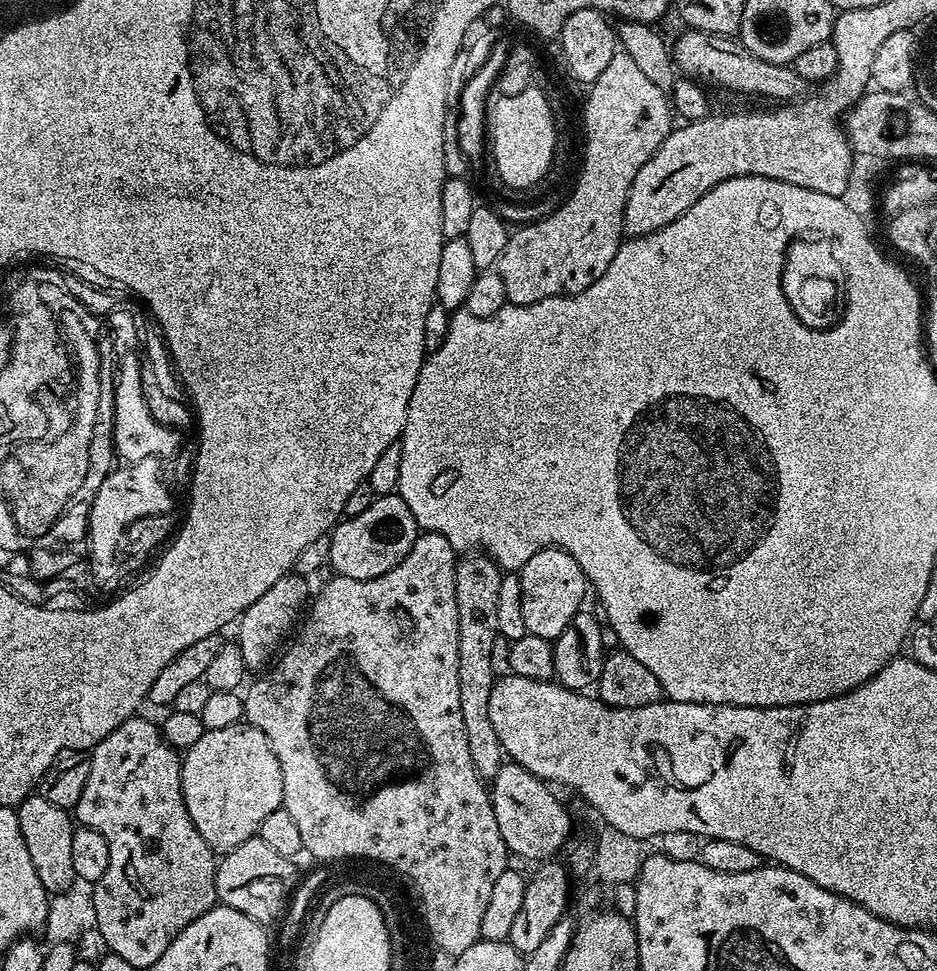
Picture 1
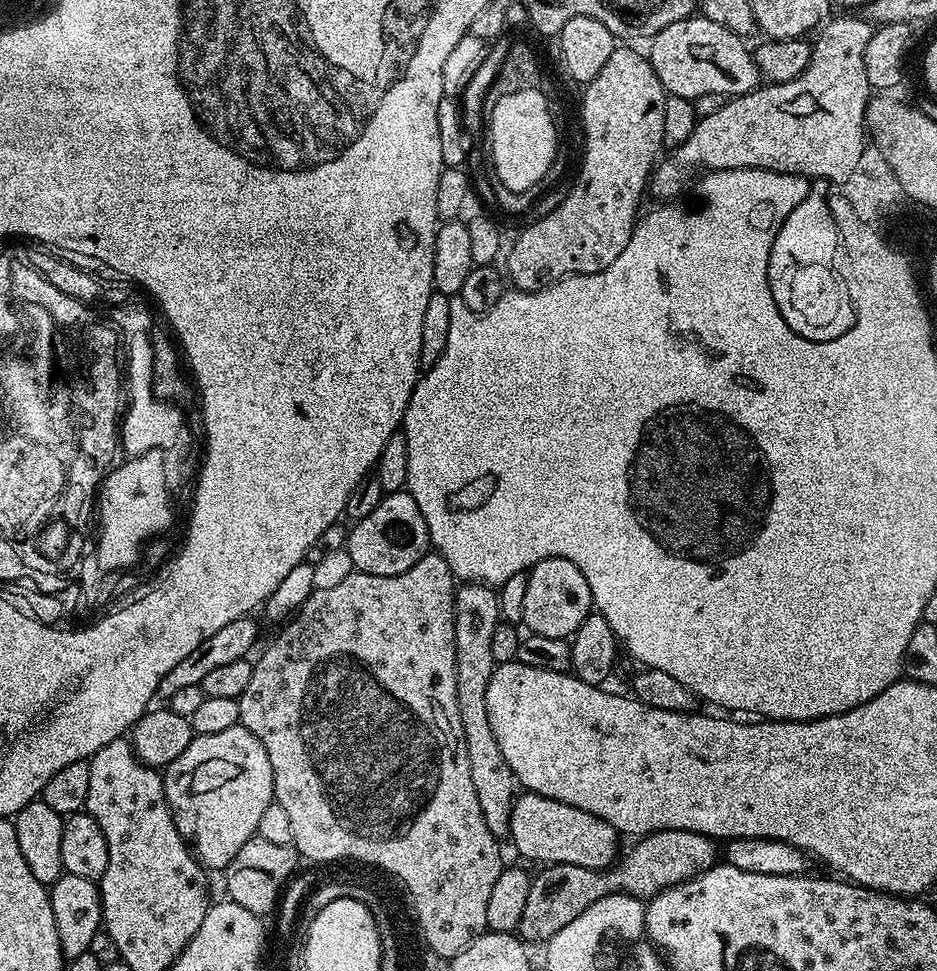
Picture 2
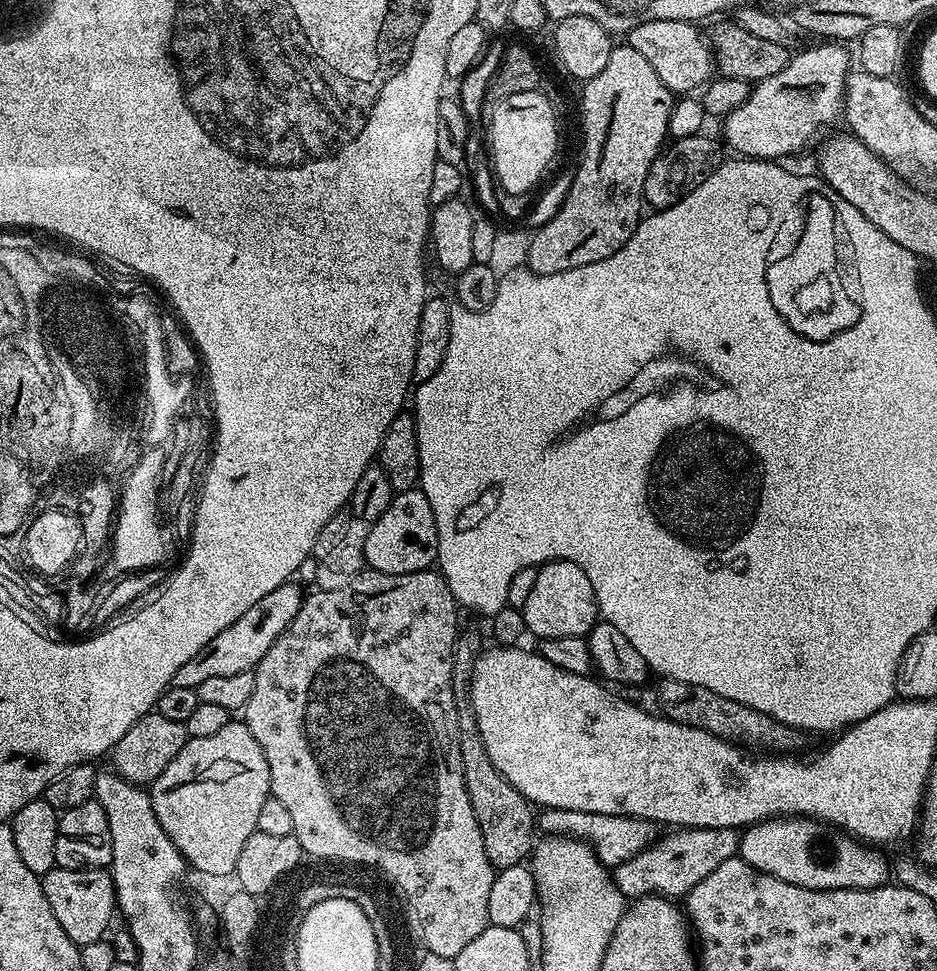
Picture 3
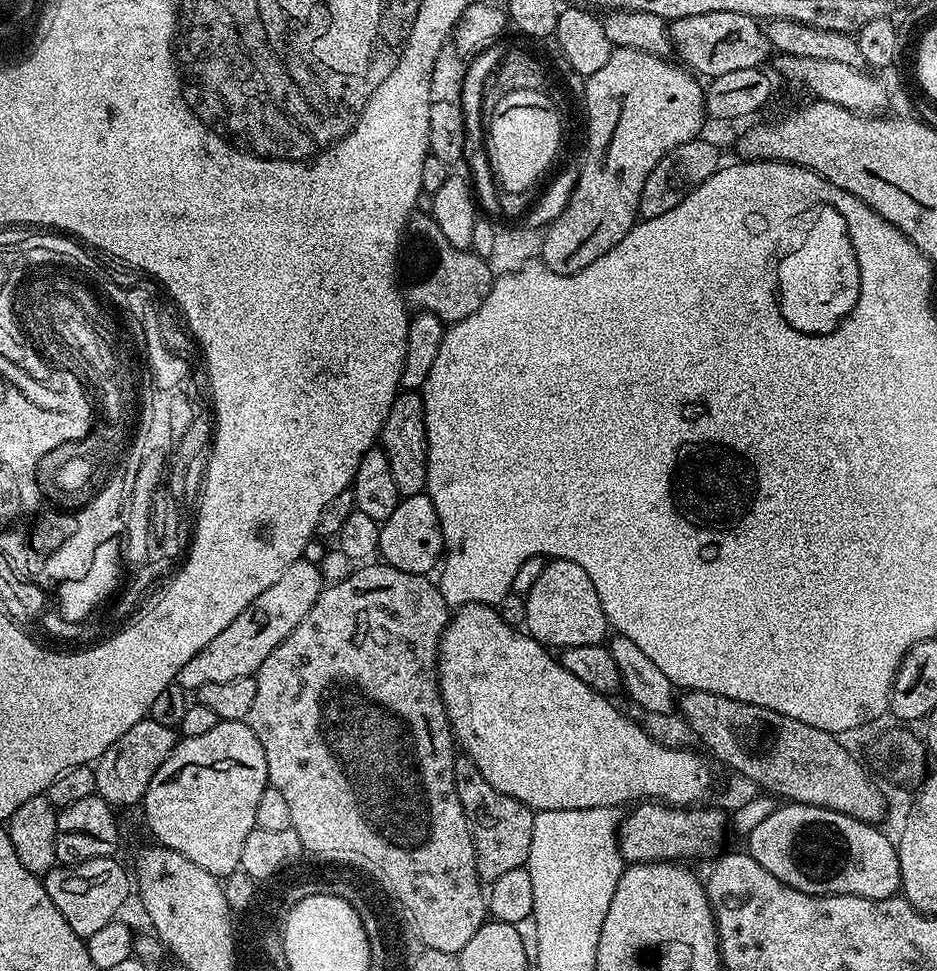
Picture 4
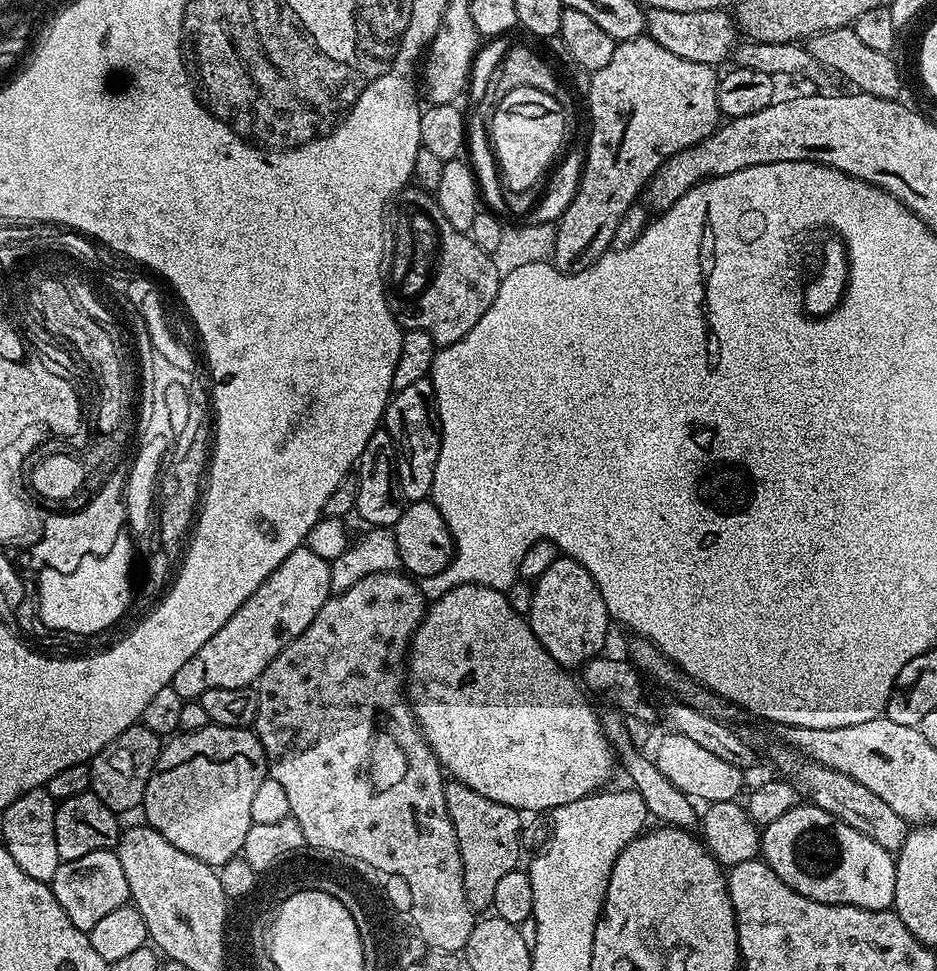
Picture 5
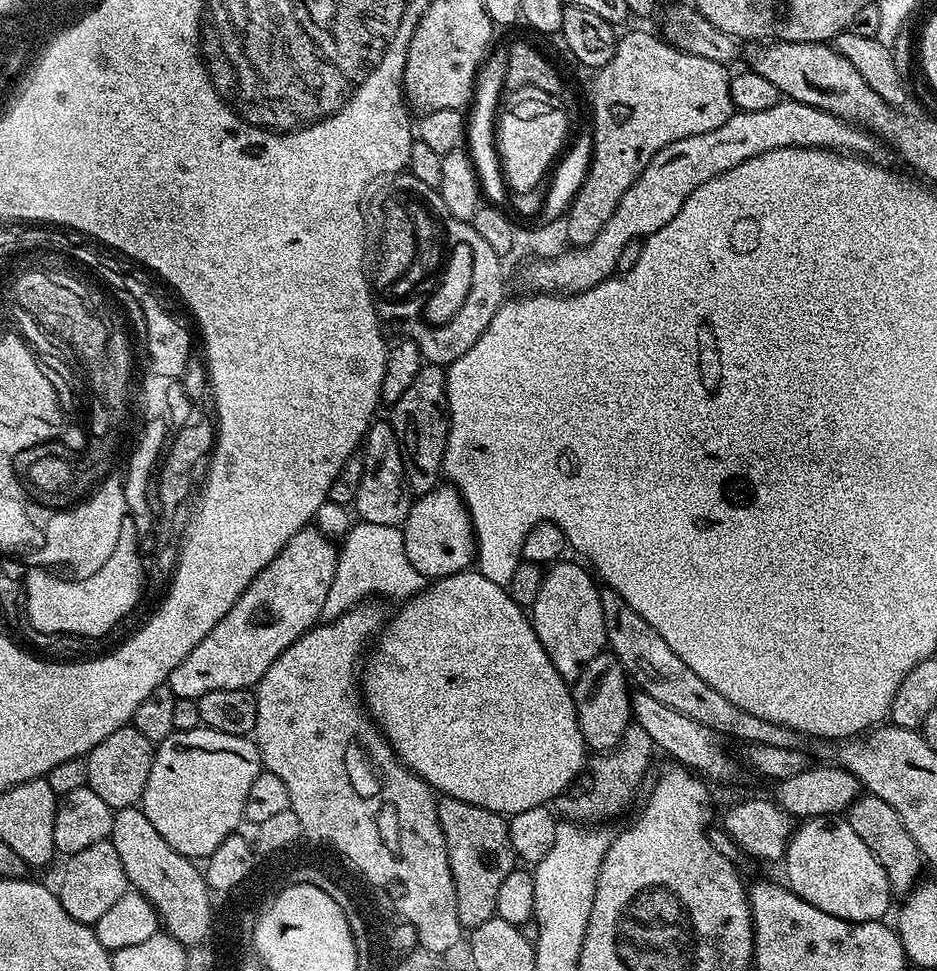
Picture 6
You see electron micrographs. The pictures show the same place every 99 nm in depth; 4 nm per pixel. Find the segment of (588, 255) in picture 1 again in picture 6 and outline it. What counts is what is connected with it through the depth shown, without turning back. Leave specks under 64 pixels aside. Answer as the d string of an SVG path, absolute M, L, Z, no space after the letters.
M623 33L617 39L614 58L595 73L590 89L592 161L564 216L569 245L581 248L598 238L602 226L610 222L618 202L622 202L622 194L634 186L638 174L646 170L658 150L670 142L715 130L733 114L729 69L710 62L710 58L681 52L656 36Z

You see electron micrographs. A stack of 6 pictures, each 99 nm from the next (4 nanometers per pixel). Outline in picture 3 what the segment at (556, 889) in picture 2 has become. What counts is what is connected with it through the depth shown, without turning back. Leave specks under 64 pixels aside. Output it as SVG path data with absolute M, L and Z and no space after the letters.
M682 828L669 832L672 833L669 836L661 835L649 848L642 850L642 854L636 854L634 858L615 865L614 883L625 898L639 898L649 894L669 898L687 897L688 892L694 890L698 882L702 882L702 878L714 874L722 862L733 859L740 850L741 833L734 828Z

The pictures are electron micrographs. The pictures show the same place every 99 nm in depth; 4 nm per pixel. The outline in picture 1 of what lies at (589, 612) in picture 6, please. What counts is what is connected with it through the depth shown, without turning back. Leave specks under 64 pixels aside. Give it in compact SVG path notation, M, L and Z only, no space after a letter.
M543 548L526 566L518 569L518 575L522 586L522 618L526 621L528 635L555 641L581 611L584 591L589 591L582 566L560 548Z

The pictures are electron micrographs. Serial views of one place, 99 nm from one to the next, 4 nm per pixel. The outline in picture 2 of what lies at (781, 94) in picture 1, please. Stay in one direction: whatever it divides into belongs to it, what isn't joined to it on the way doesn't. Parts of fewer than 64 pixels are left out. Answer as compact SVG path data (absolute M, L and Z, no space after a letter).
M693 14L684 20L670 22L670 26L651 37L649 44L652 45L646 48L646 55L667 95L677 95L695 102L702 94L718 94L731 98L744 96L747 92L761 87L762 77L756 65L756 58L753 49L744 45L747 44L745 37L726 30L726 26L718 26L718 22L710 22L710 18L705 16Z

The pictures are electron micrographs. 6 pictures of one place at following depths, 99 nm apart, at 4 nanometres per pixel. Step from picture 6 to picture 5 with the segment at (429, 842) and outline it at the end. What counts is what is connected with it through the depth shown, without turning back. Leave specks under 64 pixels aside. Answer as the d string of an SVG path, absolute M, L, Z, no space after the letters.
M397 570L368 574L359 579L354 586L345 592L337 592L329 596L328 601L314 614L314 622L284 647L266 666L258 681L258 714L254 731L262 742L268 775L286 789L286 798L290 801L292 817L302 826L305 845L321 844L325 848L341 847L344 853L351 856L364 856L364 860L372 860L372 864L380 864L380 868L388 868L388 872L404 872L408 876L408 884L412 884L412 896L416 896L416 924L428 940L432 940L429 949L438 952L463 953L470 938L470 930L476 925L477 917L472 907L466 902L466 890L462 882L462 854L458 854L458 838L454 834L454 826L450 822L450 814L446 810L446 794L444 786L446 773L440 767L438 758L424 741L416 717L412 715L406 688L406 657L416 627L424 621L426 601L420 593L419 583L411 575Z

